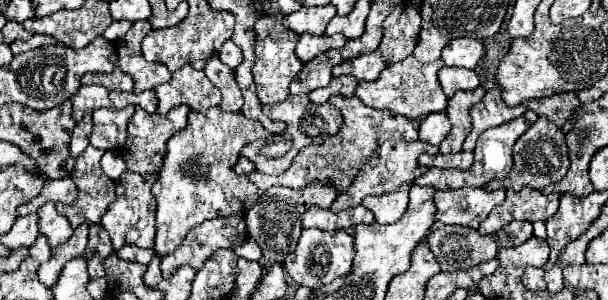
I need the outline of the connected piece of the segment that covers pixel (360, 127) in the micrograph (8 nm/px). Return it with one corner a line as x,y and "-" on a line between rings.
332,95
330,103
340,109
344,123
340,131
326,141
323,145
309,145
297,154
286,173
280,175
262,175
258,171
250,173
248,179
260,189
268,189
272,185
284,185
284,187
294,187
294,189
304,189
308,183
326,183
334,187
338,193
346,191
364,163
368,163
372,151
388,141
388,139
404,139
404,141
416,141
418,139
418,129
414,123
394,111
384,111
384,109
372,109
366,107
358,97
342,97
342,95

